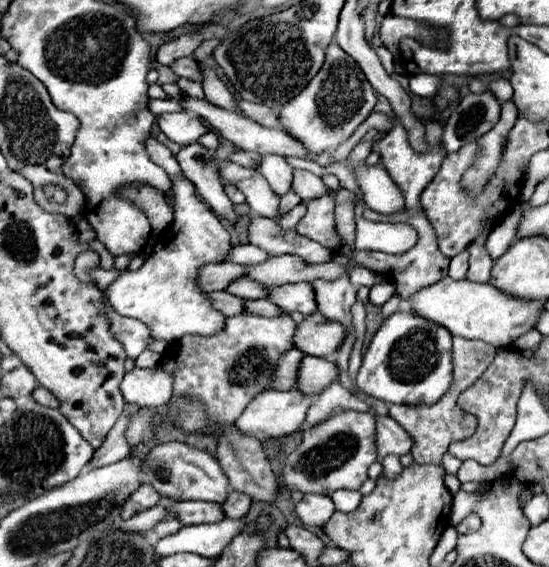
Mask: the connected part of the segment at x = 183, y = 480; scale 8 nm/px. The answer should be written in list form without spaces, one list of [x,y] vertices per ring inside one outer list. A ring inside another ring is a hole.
[[[183,442],[157,444],[141,462],[145,482],[155,486],[155,490],[171,500],[207,500],[223,504],[229,496],[229,480],[217,460],[205,450],[197,450]]]

